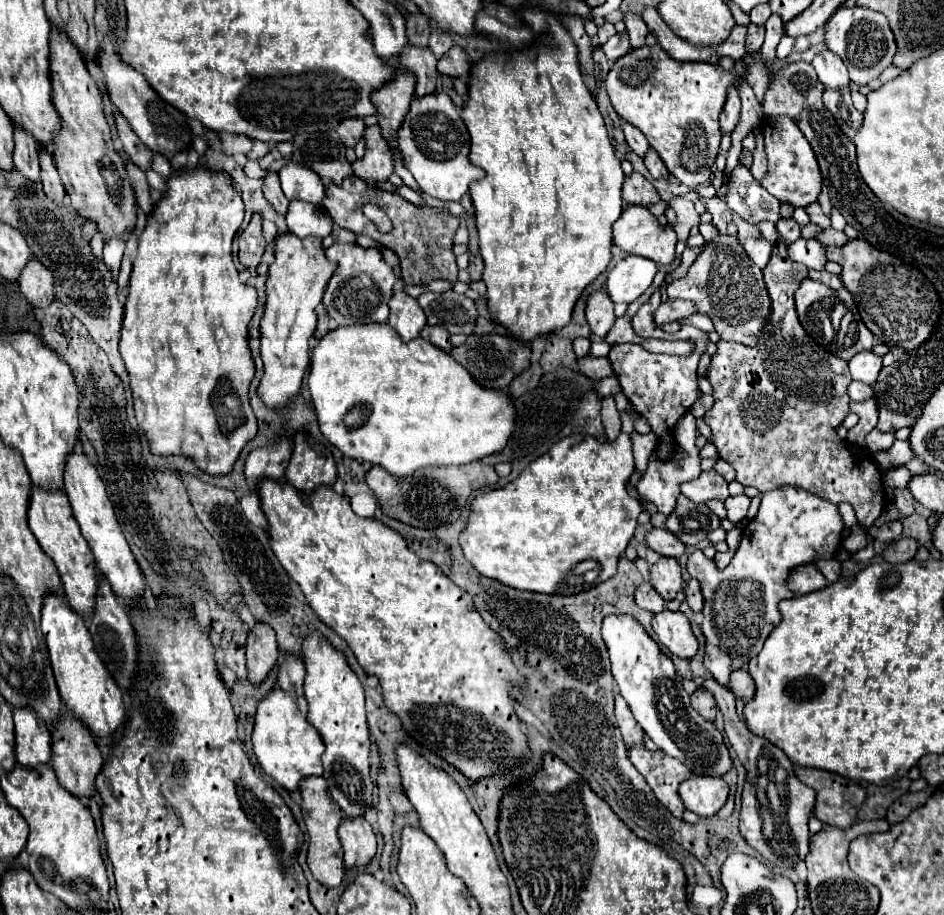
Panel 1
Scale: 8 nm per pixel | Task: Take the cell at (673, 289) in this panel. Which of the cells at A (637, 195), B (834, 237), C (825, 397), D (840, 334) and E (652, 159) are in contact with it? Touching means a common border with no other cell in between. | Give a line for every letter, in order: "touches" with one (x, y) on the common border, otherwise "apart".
A: apart
B: apart
C: touches (768, 322)
D: apart
E: apart

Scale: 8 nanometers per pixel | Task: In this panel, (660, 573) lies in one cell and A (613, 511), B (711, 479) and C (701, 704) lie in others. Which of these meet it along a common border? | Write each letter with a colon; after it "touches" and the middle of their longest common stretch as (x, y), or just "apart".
A: apart
B: apart
C: apart

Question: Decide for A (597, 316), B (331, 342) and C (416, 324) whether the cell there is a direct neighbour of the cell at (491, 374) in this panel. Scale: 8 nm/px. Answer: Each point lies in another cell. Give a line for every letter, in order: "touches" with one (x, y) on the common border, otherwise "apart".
A: apart
B: touches (472, 376)
C: apart

